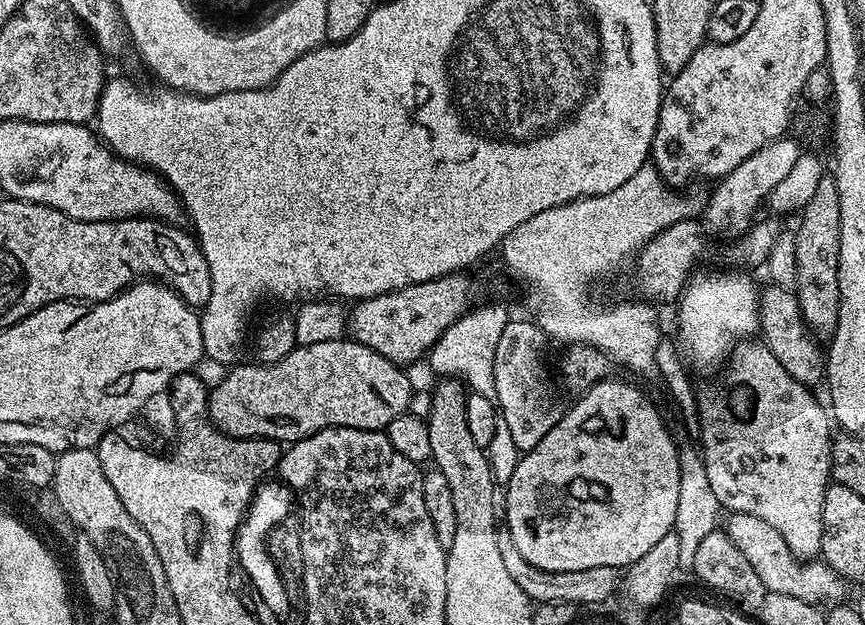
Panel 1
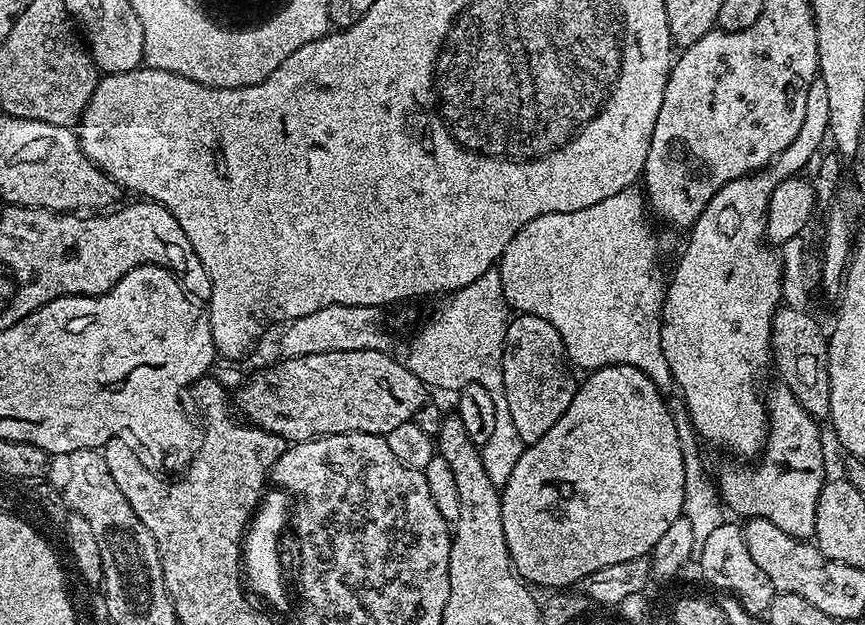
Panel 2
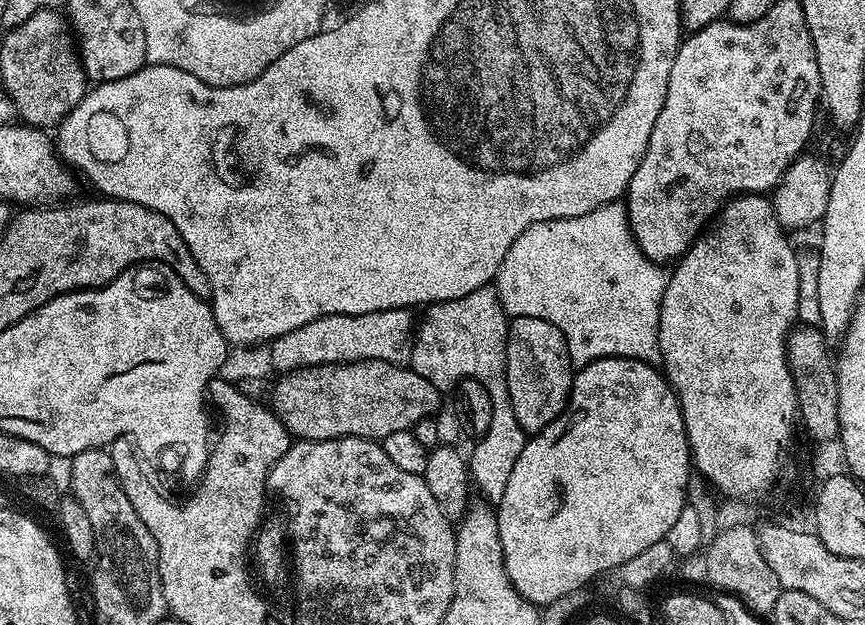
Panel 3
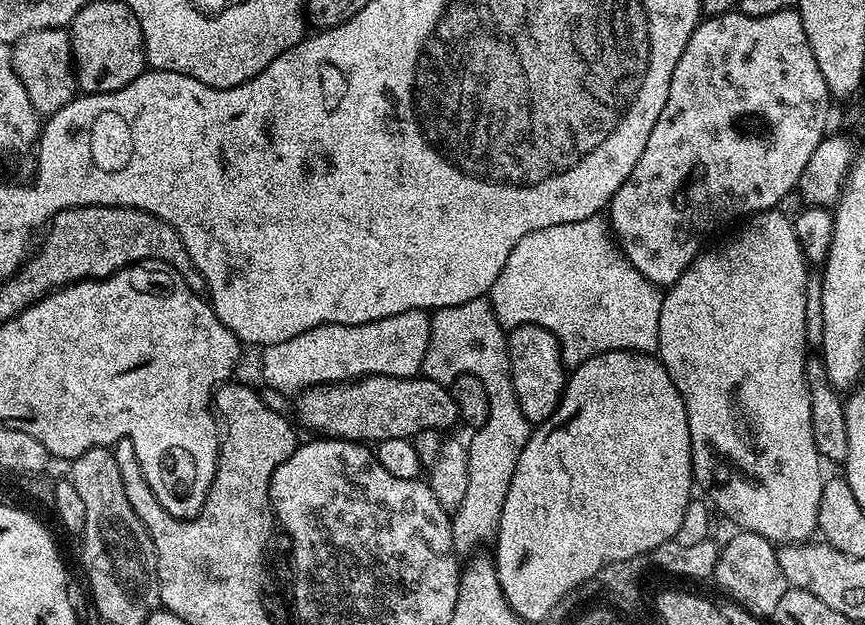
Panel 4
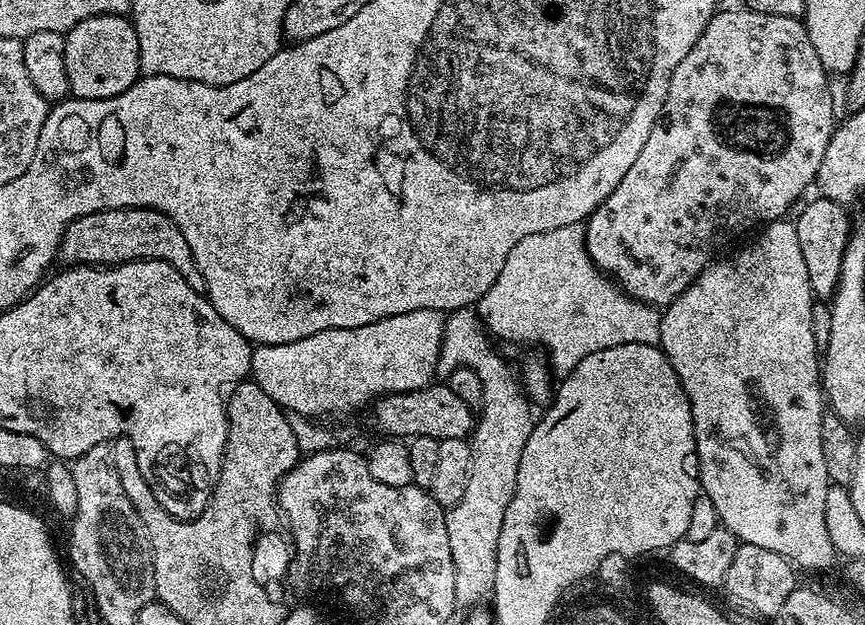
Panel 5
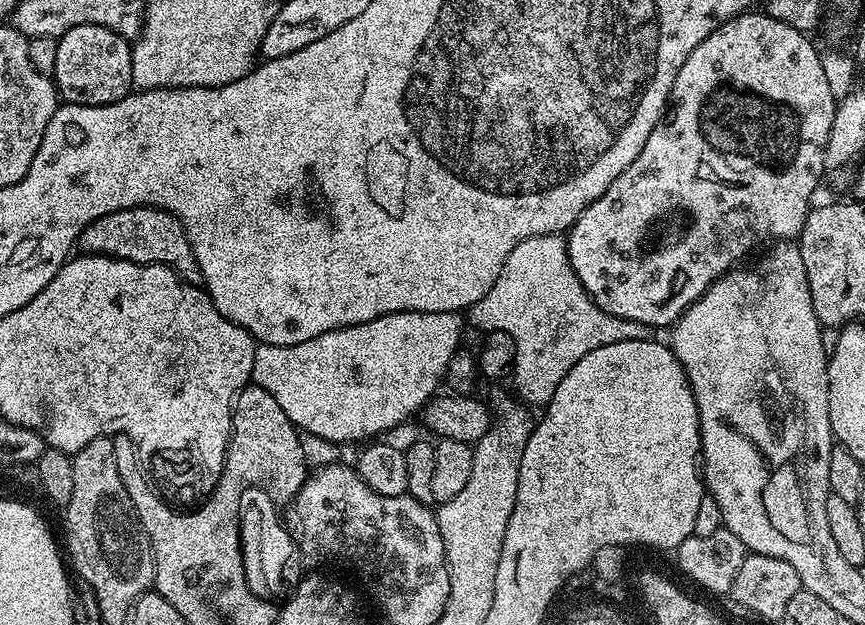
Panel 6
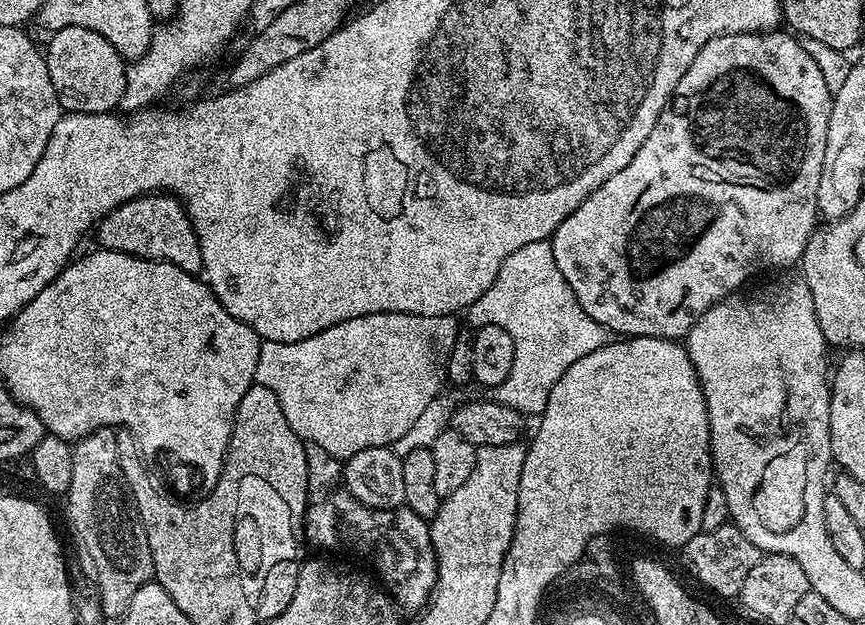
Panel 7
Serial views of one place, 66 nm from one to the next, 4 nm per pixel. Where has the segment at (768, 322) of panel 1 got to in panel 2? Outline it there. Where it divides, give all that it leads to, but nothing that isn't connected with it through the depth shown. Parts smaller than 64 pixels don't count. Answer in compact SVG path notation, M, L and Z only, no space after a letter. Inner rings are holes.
M787 306L777 308L772 319L772 360L774 368L780 371L779 379L802 402L804 409L811 416L824 418L830 410L829 333L811 314Z

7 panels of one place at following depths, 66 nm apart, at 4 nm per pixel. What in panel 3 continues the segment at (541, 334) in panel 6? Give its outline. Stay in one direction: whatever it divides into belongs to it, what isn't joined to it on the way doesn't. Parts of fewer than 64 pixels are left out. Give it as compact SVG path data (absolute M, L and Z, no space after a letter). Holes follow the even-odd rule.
M617 202L598 206L590 214L538 222L522 230L514 238L514 246L506 250L506 258L502 258L494 287L508 317L546 319L562 330L573 369L585 368L598 358L615 356L659 365L658 322L669 278L669 273L664 271L661 265L642 254L628 225L627 207Z

